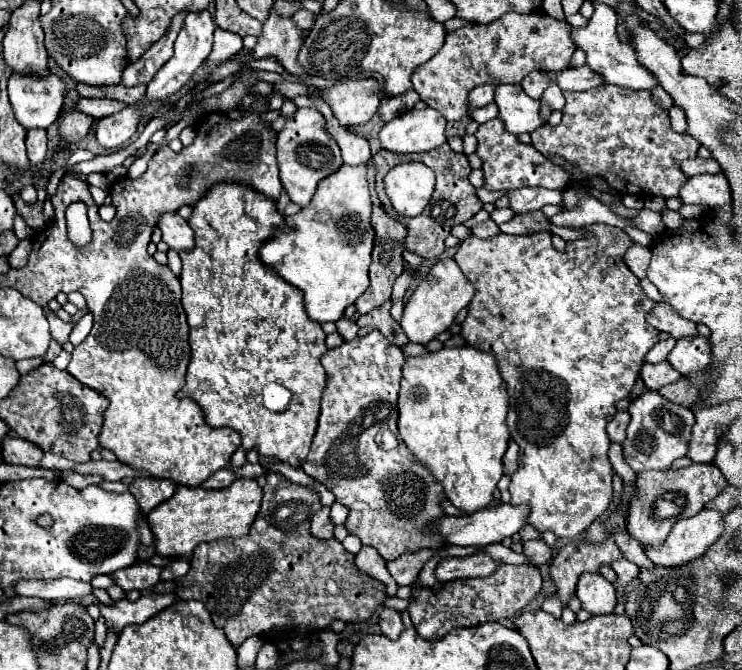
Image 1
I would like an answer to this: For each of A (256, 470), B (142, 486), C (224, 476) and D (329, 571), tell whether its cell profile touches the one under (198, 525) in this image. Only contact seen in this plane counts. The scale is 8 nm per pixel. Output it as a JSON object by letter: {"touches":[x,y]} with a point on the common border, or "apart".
{"A":{"touches":[247,477]},"B":{"touches":[162,501]},"C":{"touches":[220,488]},"D":{"touches":[231,536]}}

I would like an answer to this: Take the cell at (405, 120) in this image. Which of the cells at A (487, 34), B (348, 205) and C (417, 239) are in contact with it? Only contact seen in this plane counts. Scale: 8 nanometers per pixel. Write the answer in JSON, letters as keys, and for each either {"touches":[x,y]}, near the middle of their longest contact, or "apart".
{"A":{"touches":[439,112]},"B":"apart","C":{"touches":[412,153]}}

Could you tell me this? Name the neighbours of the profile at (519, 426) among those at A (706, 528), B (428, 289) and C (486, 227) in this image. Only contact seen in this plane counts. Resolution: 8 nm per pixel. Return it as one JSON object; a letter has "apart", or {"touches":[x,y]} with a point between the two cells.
{"A":"apart","B":{"touches":[465,279]},"C":{"touches":[485,238]}}

